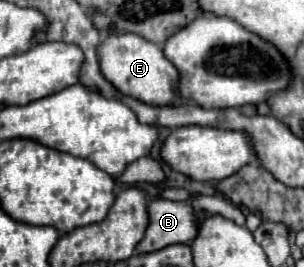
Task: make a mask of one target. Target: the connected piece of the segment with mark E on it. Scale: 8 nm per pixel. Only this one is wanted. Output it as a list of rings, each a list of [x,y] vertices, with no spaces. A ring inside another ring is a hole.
[[[110,34],[104,38],[98,46],[98,58],[100,58],[100,70],[104,78],[122,94],[132,96],[136,100],[142,100],[146,104],[154,106],[166,106],[174,104],[178,98],[176,80],[180,80],[178,70],[166,60],[162,50],[138,34]]]

